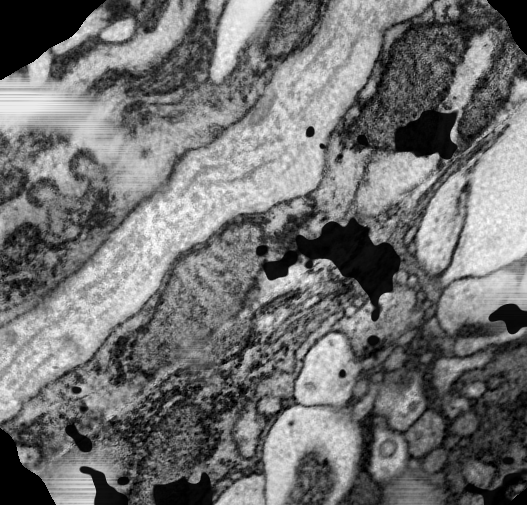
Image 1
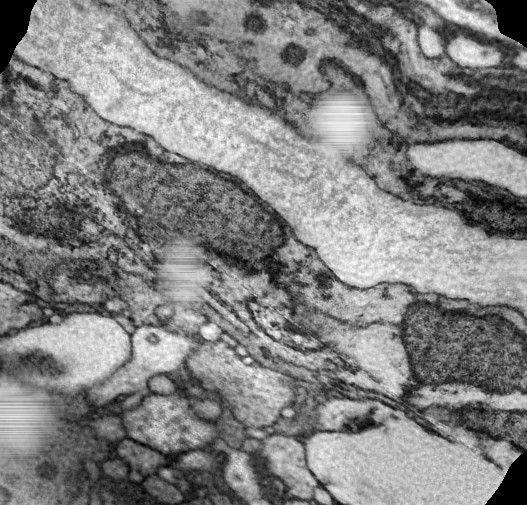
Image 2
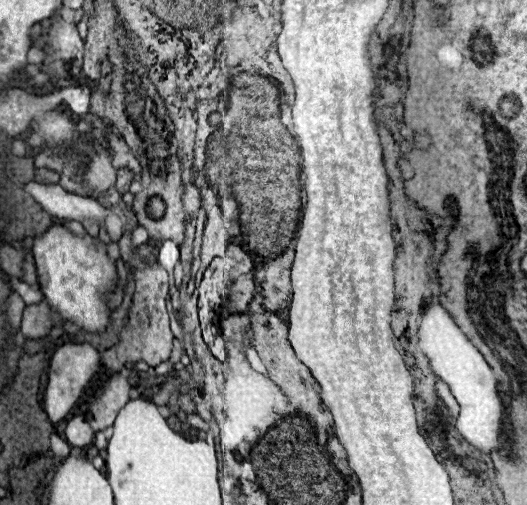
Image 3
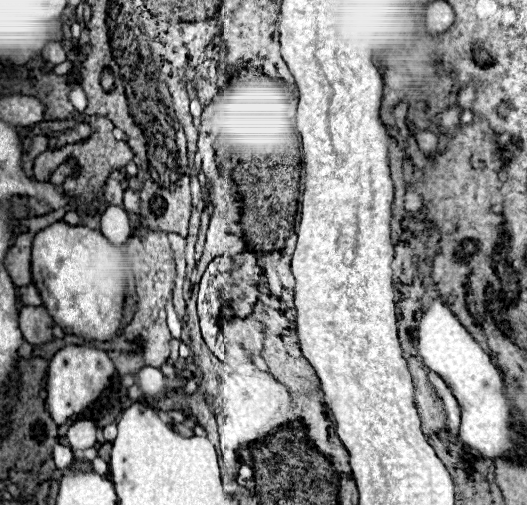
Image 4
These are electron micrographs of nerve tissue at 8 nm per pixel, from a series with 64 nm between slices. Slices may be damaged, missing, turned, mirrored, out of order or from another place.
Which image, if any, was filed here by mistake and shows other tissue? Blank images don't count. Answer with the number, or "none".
none

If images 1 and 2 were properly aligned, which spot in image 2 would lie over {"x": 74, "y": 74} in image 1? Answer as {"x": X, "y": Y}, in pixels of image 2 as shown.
{"x": 378, "y": 19}

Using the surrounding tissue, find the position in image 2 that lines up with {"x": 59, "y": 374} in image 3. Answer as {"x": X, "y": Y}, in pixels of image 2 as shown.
{"x": 243, "y": 489}

